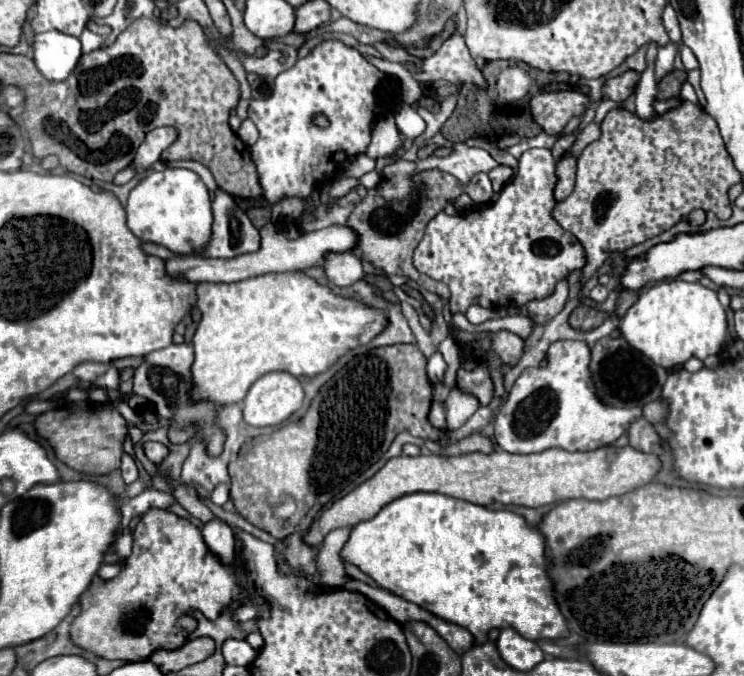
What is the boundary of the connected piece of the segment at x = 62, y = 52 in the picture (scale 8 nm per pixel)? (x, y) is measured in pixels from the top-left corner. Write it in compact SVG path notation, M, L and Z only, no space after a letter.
M56 30L36 34L32 48L34 64L38 66L44 78L54 82L66 80L78 64L78 58L82 56L80 40Z

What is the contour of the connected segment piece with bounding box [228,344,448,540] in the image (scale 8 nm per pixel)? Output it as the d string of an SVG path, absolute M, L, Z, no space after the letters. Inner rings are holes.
M396 344L356 356L346 368L342 368L328 384L320 388L306 416L298 424L286 424L272 434L256 436L240 448L236 462L230 462L228 466L232 476L230 498L234 496L232 502L236 512L256 528L262 528L280 540L292 532L308 530L316 514L352 482L356 472L362 472L380 460L380 456L390 448L398 430L404 428L404 432L432 442L448 442L448 430L438 430L428 422L430 404L432 382L426 376L426 356L418 350L418 346ZM294 502L296 514L288 518L288 508Z

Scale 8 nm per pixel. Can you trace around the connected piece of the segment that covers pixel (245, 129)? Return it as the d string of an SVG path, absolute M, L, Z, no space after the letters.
M246 118L244 122L242 122L242 126L240 126L240 130L236 132L240 138L242 138L242 142L244 144L248 144L248 146L252 146L256 140L258 140L258 130L256 130L256 126L254 126L254 122L250 120L250 118Z

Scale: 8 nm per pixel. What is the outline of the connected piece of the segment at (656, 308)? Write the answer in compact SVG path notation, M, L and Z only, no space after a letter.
M656 282L644 290L620 320L624 340L662 368L682 366L686 360L708 358L722 350L728 322L726 310L714 290L698 282Z

